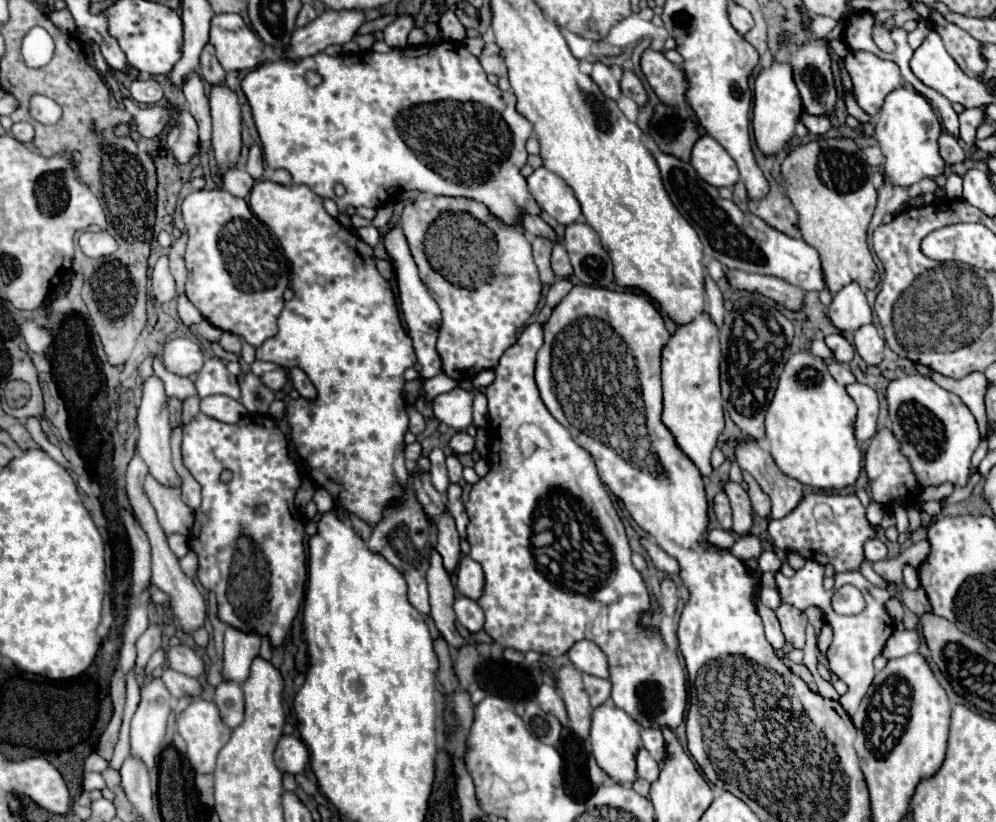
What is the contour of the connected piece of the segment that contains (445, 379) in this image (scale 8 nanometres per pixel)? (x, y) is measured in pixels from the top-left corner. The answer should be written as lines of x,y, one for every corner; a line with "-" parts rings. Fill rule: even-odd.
438,373
436,377
424,381
424,385
422,385
422,395
424,395
426,399
434,399
436,395
446,393
446,391
450,391
450,389
454,389
454,387
456,387
456,381
454,381
454,379
450,379
450,377
444,375
444,373

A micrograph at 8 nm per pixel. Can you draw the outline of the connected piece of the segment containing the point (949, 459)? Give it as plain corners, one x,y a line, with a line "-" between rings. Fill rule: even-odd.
906,375
888,385
888,411
892,431
896,439
900,439
904,455
908,455
920,487
946,481
958,487
968,483
970,459
980,443
980,433
974,415
958,395
942,389
928,377

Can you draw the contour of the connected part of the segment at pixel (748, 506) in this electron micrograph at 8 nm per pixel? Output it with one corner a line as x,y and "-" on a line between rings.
728,481
724,485
724,491
726,491
732,511
734,511
734,527
732,527
734,537
738,537
738,539
748,537
752,523
754,523
754,511
752,511
752,503
750,503
748,493
734,481

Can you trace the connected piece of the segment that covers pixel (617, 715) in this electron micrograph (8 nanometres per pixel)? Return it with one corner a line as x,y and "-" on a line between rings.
602,703
592,713
590,743
598,765
616,781
616,783
634,783
636,781
636,751
642,747
638,723
622,709

